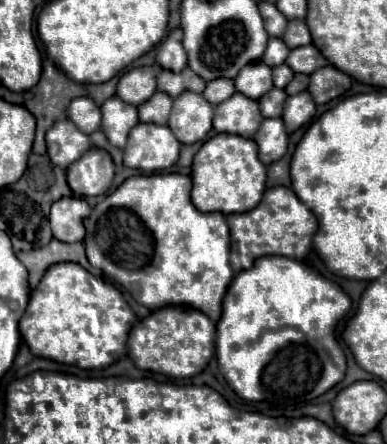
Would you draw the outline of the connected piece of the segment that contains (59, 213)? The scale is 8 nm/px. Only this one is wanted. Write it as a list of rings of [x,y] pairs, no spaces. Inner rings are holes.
[[[61,198],[53,202],[49,224],[53,230],[53,236],[61,242],[83,242],[85,226],[83,220],[89,216],[91,208],[83,198]]]

